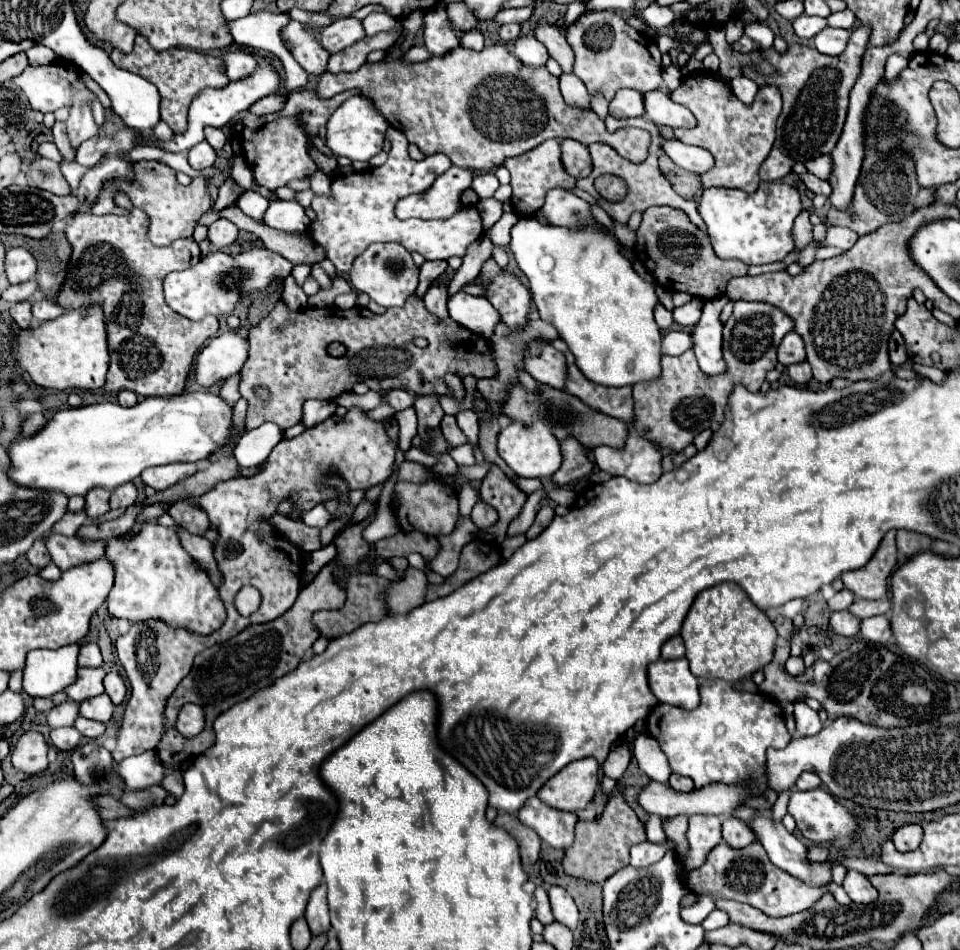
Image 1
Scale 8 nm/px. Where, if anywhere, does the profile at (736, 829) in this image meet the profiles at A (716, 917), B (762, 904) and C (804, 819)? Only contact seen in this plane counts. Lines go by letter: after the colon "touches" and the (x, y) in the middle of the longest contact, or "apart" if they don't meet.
A: apart
B: touches (739, 848)
C: apart

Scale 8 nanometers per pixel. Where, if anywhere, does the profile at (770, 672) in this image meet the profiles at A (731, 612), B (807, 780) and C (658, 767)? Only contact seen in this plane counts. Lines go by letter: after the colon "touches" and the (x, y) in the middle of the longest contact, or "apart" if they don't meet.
A: touches (771, 660)
B: apart
C: apart

